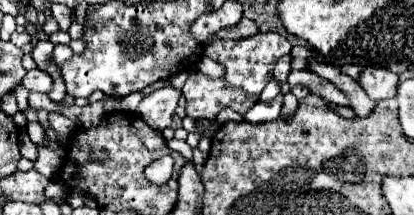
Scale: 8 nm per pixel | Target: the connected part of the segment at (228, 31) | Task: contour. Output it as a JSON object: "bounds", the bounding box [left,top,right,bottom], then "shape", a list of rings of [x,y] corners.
{"bounds":[216,18,258,38],"shape":[[[242,18],[236,26],[222,28],[216,36],[220,36],[220,38],[246,38],[246,36],[256,34],[256,32],[258,32],[258,24],[250,18]]]}

